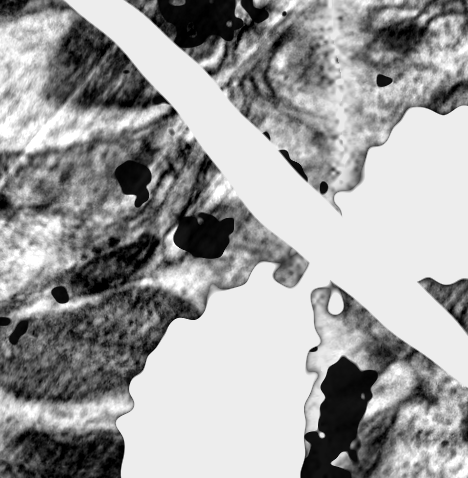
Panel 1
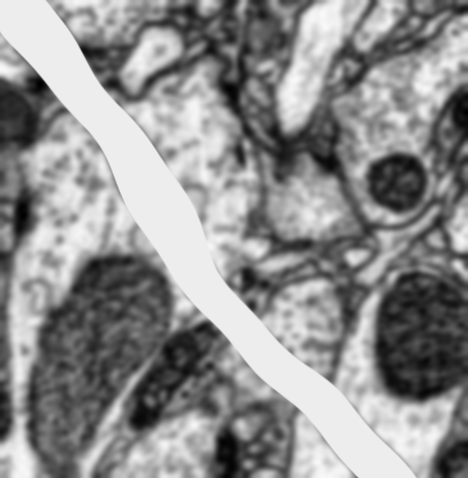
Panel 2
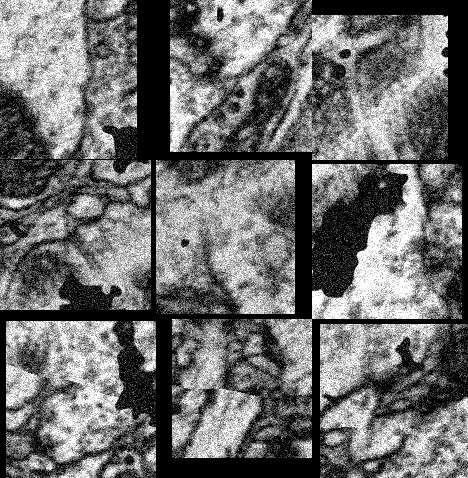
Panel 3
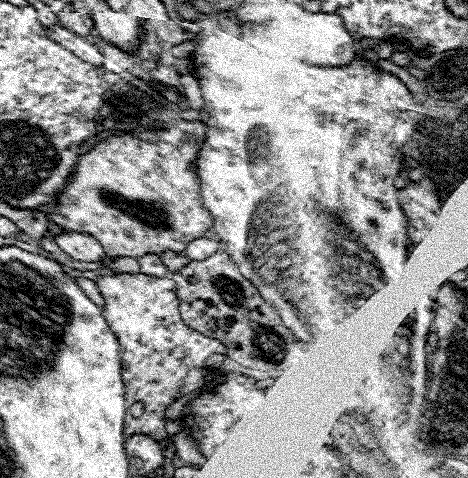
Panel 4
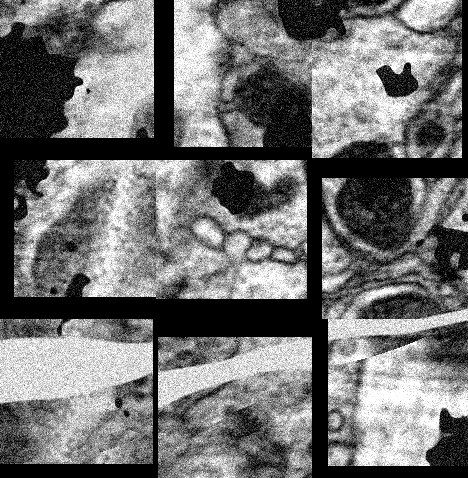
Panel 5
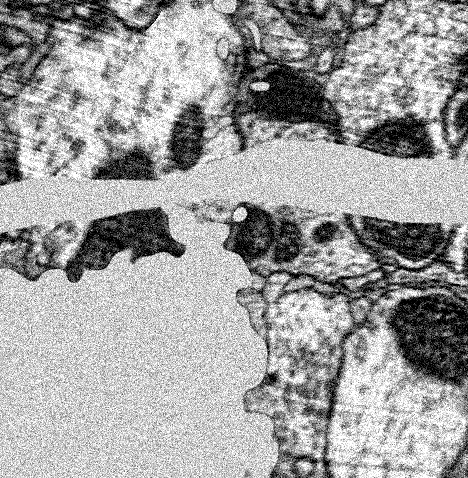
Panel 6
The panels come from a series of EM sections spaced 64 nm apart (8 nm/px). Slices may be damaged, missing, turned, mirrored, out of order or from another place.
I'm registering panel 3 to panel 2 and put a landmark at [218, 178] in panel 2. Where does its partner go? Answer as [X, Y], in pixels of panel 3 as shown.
[255, 277]

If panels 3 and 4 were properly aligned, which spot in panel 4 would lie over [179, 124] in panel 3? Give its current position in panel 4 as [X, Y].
[178, 329]

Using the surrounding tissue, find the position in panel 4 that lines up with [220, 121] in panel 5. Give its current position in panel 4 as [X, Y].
[205, 133]

